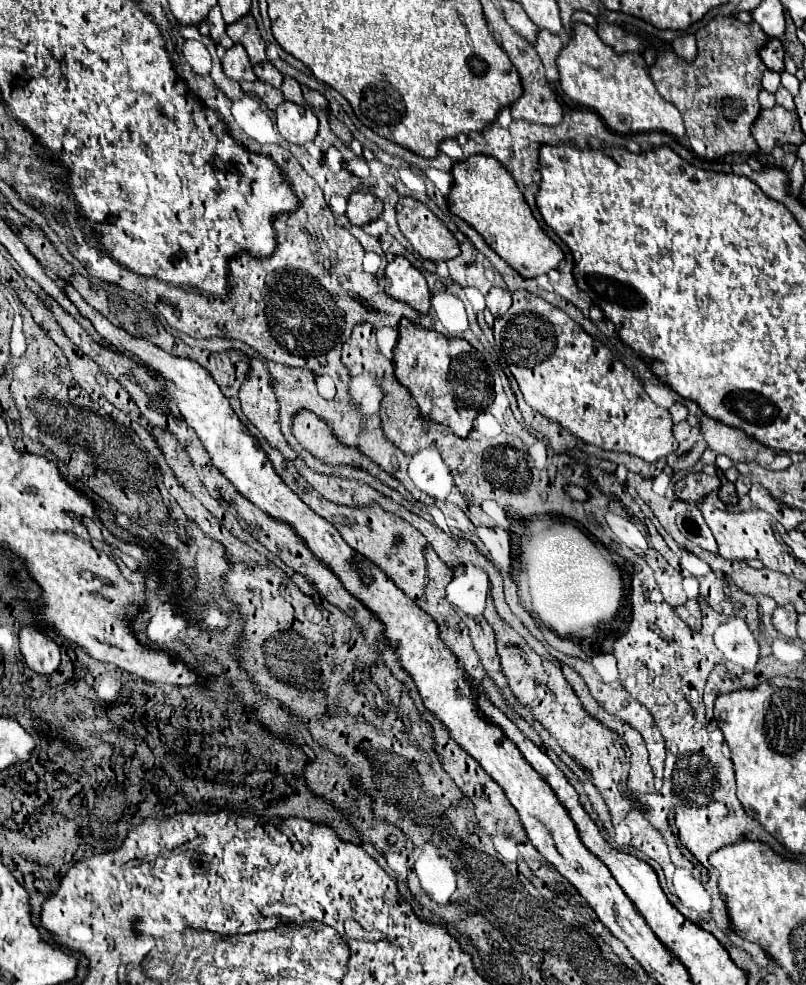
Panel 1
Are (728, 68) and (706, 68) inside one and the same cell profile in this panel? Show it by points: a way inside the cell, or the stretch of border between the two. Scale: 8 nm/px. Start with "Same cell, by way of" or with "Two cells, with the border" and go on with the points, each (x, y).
Same cell, by way of (718, 76)

